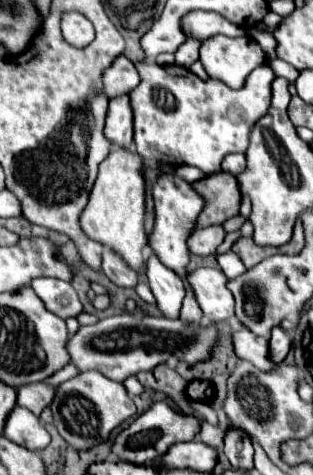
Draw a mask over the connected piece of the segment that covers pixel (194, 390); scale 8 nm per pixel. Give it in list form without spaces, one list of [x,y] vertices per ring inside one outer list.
[[[193,380],[193,382],[189,382],[189,386],[187,386],[187,394],[193,398],[193,400],[207,400],[207,390],[209,390],[209,402],[213,400],[213,394],[215,394],[215,390],[213,390],[213,386],[211,386],[211,382],[207,382],[207,380]]]

